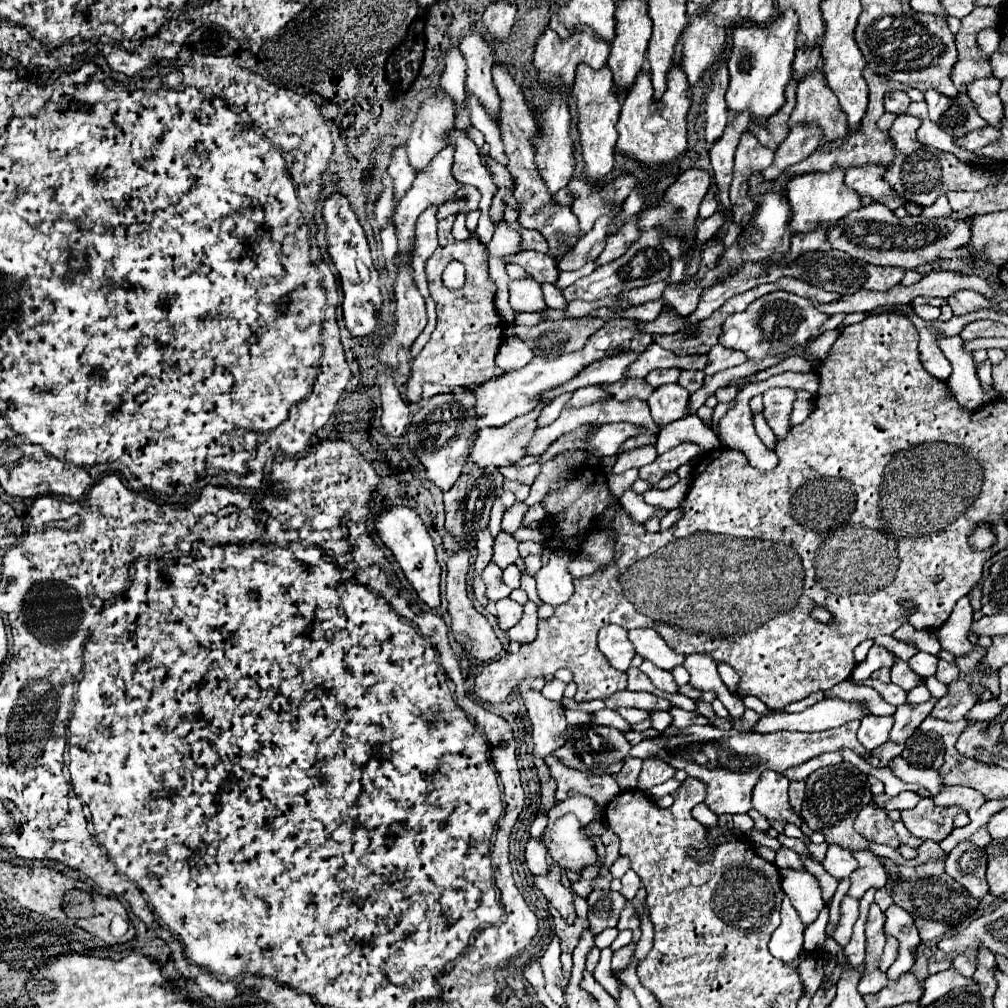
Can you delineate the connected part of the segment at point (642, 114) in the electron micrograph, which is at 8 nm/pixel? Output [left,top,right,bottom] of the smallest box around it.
[614,64,690,166]

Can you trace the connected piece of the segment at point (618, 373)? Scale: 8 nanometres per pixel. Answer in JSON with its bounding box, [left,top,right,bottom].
[542,352,640,400]

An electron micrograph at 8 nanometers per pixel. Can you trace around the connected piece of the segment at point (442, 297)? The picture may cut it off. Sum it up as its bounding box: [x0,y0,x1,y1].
[406,216,504,402]

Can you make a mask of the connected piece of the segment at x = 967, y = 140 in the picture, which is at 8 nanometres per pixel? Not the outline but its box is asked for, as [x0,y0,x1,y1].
[954,126,1000,152]

